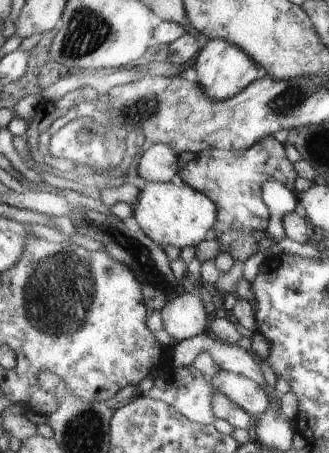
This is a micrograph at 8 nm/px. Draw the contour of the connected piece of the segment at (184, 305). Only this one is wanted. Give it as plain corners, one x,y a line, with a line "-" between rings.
183,294
171,300
160,314
164,329
178,342
199,336
208,330
205,302
197,294

